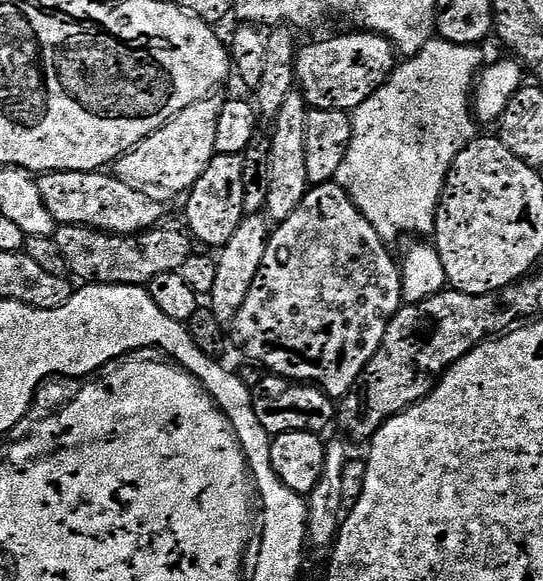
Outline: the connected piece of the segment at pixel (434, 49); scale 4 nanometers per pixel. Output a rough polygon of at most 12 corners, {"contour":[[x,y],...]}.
{"contour":[[433,38],[351,113],[335,183],[385,242],[435,233],[483,47]]}

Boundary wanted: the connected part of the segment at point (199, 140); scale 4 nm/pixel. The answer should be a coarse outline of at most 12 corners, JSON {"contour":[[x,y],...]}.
{"contour":[[205,98],[120,157],[141,190],[187,193],[212,157],[221,105]]}

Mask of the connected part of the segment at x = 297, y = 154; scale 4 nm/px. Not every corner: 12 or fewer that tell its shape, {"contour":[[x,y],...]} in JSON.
{"contour":[[282,102],[268,152],[269,221],[290,218],[310,187],[309,109]]}

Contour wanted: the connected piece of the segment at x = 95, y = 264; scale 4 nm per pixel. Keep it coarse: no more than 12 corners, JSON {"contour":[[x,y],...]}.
{"contour":[[169,219],[119,236],[74,224],[54,239],[84,284],[146,286],[179,272],[194,237]]}

